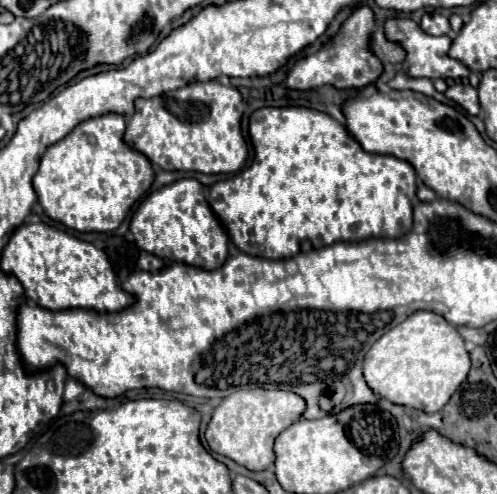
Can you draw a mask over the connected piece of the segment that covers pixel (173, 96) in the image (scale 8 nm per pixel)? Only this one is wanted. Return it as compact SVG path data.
M214 80L194 82L154 98L138 98L134 104L134 114L126 120L124 142L136 152L144 154L152 164L162 170L182 170L182 172L202 172L202 174L230 174L238 172L246 162L248 148L242 138L240 118L244 114L244 100L240 92L232 86L222 86Z

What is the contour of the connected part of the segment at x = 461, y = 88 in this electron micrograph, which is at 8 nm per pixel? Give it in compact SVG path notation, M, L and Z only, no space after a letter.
M454 84L444 92L450 100L460 104L468 114L478 116L480 114L480 104L478 104L478 92L470 84Z

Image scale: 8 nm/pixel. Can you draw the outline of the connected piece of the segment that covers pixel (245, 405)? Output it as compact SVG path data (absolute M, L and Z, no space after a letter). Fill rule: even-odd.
M264 388L236 390L228 398L224 398L220 406L214 410L212 420L206 428L206 442L212 452L218 452L252 472L266 470L268 466L274 464L272 446L276 436L292 422L296 422L304 412L304 408L306 402L292 392L264 390Z

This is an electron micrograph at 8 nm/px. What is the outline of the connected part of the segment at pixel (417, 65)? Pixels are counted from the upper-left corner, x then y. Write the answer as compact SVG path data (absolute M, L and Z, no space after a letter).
M386 18L384 22L384 34L390 42L394 44L400 44L402 50L406 52L406 64L408 64L408 70L406 74L410 78L430 78L430 80L436 80L436 78L466 78L470 72L464 64L460 64L458 60L450 58L448 56L448 48L450 48L450 38L448 36L430 36L430 34L424 34L420 30L420 26L410 20L410 18Z

